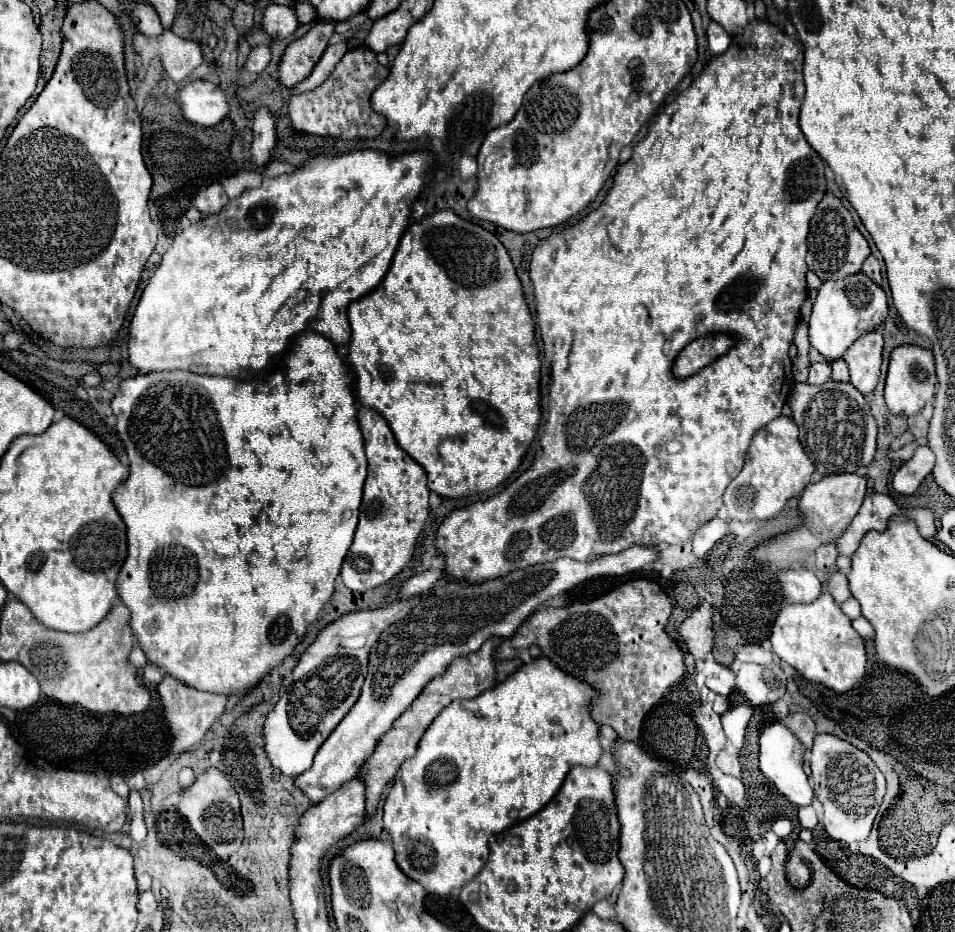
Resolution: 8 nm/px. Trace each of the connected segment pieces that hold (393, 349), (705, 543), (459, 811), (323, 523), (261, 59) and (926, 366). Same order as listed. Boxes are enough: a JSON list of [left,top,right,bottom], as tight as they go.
[[347,210,541,496],[693,518,729,558],[383,658,603,896],[111,332,367,696],[243,46,271,74],[885,346,935,416]]

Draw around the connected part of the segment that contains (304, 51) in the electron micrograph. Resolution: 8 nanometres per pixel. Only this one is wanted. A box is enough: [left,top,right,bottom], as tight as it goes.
[279,22,335,86]

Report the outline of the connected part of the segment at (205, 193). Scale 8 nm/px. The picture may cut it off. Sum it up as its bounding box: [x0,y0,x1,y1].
[193,182,229,214]

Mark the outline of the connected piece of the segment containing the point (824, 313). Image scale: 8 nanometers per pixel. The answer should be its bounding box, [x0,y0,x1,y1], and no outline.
[809,272,889,360]

